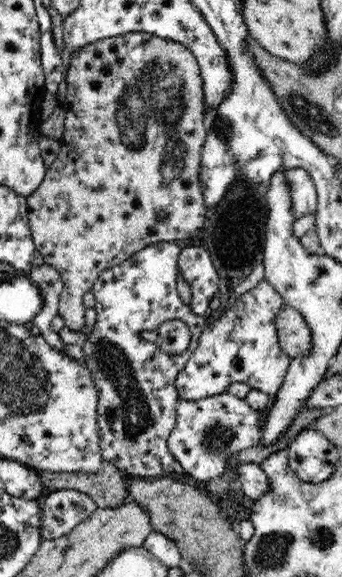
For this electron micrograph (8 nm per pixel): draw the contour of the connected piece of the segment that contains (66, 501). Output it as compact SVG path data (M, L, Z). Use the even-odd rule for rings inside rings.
M71 490L51 492L40 503L40 508L41 535L50 540L68 534L98 507L90 495Z

